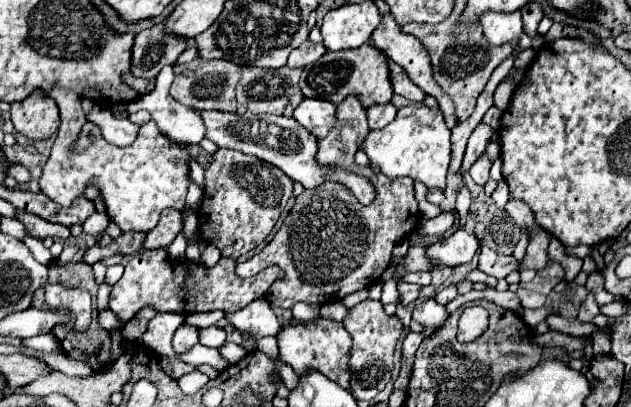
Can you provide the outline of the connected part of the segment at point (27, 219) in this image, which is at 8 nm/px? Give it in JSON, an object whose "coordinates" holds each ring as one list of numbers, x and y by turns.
{"coordinates":[[19,211,17,213,17,219,25,223,25,229,31,237,37,237,37,239,45,239,45,237,59,237,59,239,67,239,71,233,69,233,69,227,59,227,57,223,47,223,45,219,39,219,37,215,31,215,31,213,25,213,25,211]]}

